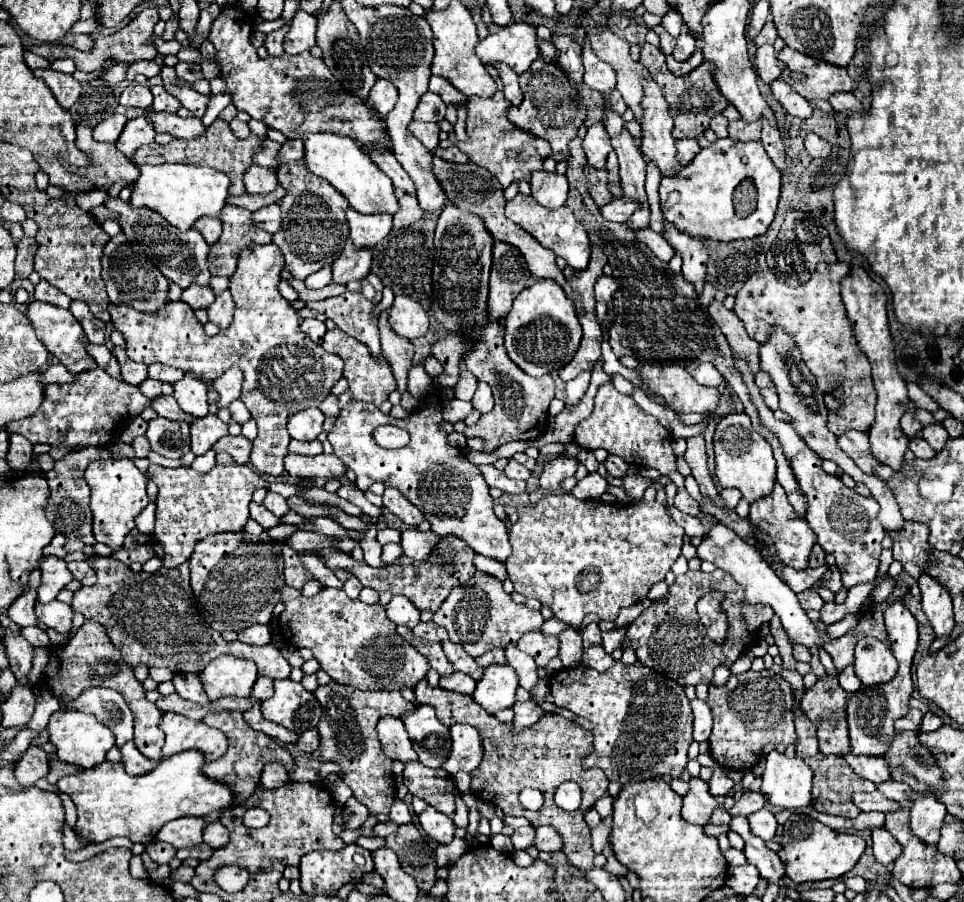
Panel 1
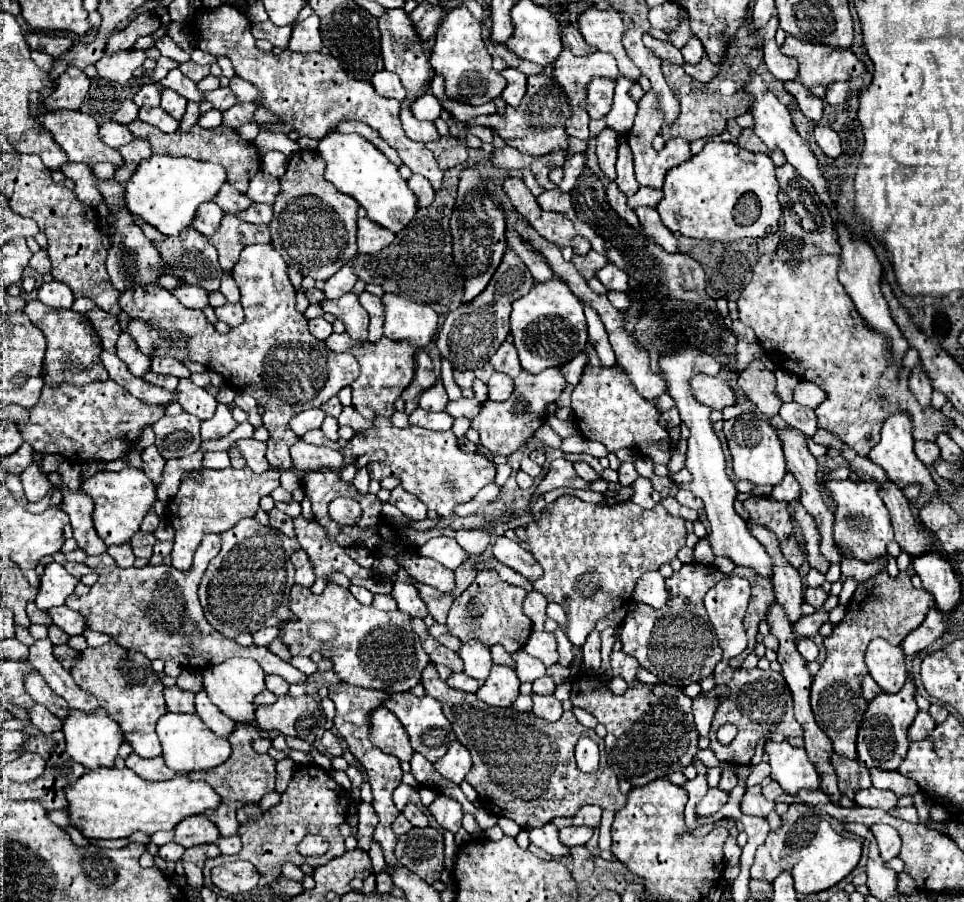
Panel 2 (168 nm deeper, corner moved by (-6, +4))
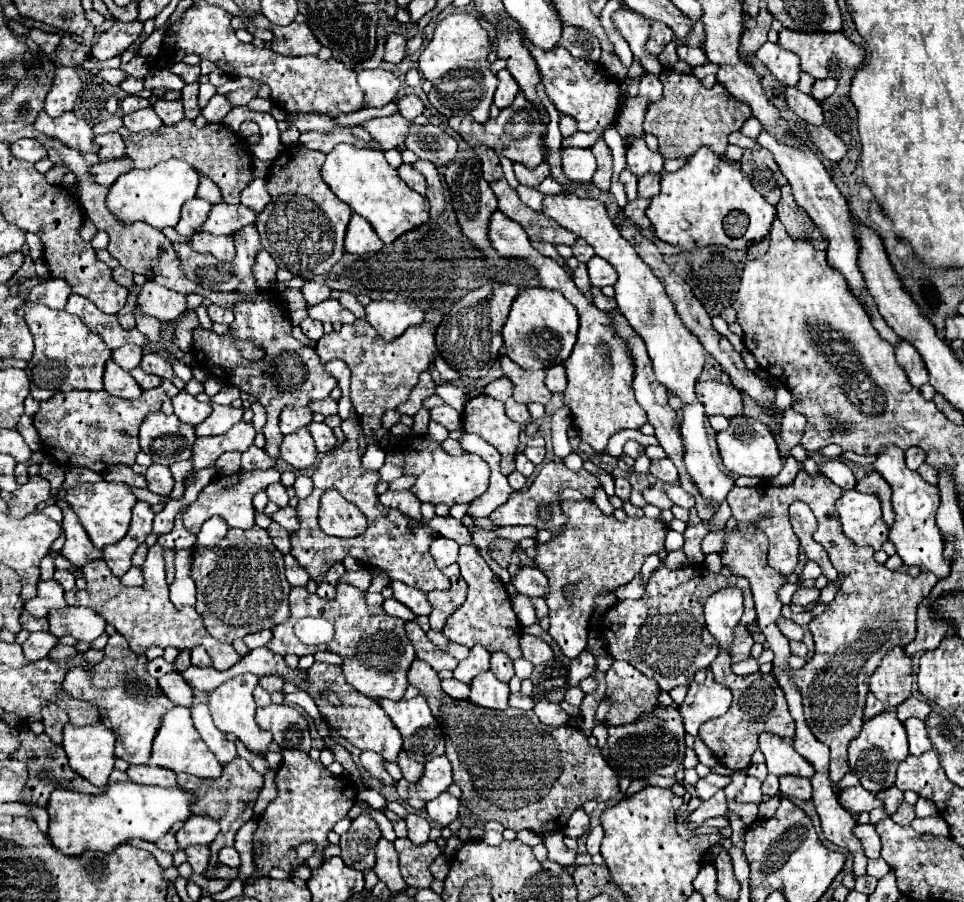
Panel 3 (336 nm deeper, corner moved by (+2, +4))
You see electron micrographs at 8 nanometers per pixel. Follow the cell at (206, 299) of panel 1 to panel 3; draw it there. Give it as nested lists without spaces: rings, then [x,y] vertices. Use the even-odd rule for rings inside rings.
[[[146,282],[140,292],[140,302],[136,312],[142,316],[152,316],[156,320],[174,320],[186,308],[186,296],[176,294],[156,282]]]

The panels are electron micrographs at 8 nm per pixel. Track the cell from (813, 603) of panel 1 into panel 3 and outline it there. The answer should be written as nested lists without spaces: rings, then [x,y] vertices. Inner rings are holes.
[[[798,588],[792,596],[792,602],[806,606],[806,604],[814,604],[818,600],[818,596],[820,596],[818,588]]]

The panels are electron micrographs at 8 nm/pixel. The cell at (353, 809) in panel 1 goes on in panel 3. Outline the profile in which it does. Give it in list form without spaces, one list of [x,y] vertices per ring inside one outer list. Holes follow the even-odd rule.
[[[362,812],[358,818],[352,820],[350,830],[340,836],[340,858],[346,866],[356,868],[360,872],[372,870],[376,864],[376,842],[380,840],[382,832],[376,820]]]

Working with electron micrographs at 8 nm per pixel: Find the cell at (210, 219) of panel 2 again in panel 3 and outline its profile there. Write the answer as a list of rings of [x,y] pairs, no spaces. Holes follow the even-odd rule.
[[[202,198],[188,200],[182,208],[182,218],[174,226],[174,230],[180,236],[190,238],[198,230],[198,224],[202,224],[202,220],[206,220],[206,216],[210,214],[210,208],[212,208],[212,204],[208,200],[202,200]]]

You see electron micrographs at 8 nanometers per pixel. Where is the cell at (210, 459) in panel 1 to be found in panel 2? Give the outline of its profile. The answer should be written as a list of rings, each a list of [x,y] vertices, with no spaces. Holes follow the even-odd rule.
[[[206,452],[206,454],[204,454],[202,468],[214,468],[214,470],[220,470],[220,468],[228,468],[228,466],[230,466],[228,452]]]

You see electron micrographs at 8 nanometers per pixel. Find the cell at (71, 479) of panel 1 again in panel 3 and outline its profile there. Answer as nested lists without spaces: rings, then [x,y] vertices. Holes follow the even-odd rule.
[[[64,508],[64,548],[60,550],[60,554],[76,568],[80,570],[84,564],[102,558],[102,550],[94,548],[94,544],[90,544],[90,538],[86,536],[86,530],[82,528],[82,524],[78,522],[76,514],[72,512],[72,508]]]

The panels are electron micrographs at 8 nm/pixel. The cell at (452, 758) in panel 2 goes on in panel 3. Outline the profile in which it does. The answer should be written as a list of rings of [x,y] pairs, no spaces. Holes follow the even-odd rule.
[[[438,756],[426,762],[424,776],[418,782],[406,782],[404,778],[396,782],[398,796],[416,810],[422,810],[426,802],[446,792],[452,784],[452,766],[446,756]]]

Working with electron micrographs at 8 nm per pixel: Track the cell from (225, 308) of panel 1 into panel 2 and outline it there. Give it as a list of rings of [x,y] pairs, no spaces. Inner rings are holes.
[[[238,302],[236,304],[224,304],[224,306],[216,308],[216,316],[220,322],[226,322],[228,326],[238,326],[244,320],[244,310]]]

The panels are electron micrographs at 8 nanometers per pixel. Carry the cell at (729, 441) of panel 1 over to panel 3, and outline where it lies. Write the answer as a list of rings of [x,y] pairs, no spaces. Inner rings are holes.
[[[736,416],[730,420],[728,430],[716,434],[718,442],[718,452],[724,462],[724,466],[734,474],[734,476],[758,476],[758,478],[774,478],[784,466],[784,460],[780,458],[774,434],[766,424],[762,424],[756,418],[748,416]]]

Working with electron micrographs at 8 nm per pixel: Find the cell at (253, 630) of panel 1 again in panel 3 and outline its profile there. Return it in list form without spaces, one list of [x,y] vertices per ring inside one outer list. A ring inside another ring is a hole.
[[[262,630],[262,632],[248,634],[248,636],[244,638],[244,642],[246,642],[248,648],[258,648],[258,646],[266,646],[270,638],[272,638],[272,632],[270,632],[270,630]]]

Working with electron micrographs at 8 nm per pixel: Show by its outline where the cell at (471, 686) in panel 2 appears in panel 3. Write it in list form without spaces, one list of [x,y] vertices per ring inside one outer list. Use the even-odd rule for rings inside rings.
[[[450,678],[450,680],[442,680],[442,690],[456,700],[466,700],[470,694],[470,684],[462,684],[462,682]]]

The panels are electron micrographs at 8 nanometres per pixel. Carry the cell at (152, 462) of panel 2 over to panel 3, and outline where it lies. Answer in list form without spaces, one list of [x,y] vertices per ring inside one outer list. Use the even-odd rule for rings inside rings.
[[[152,464],[146,472],[146,480],[148,480],[148,490],[154,494],[160,494],[160,496],[168,496],[174,488],[174,478],[172,478],[168,466]]]

